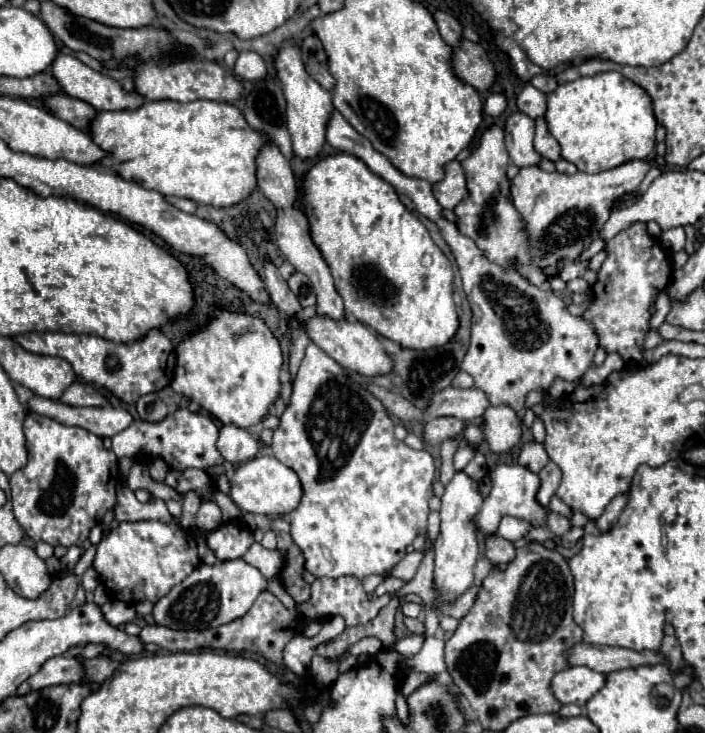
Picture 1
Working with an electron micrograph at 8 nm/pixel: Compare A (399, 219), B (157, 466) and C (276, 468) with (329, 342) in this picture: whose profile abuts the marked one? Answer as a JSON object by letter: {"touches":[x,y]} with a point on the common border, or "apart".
{"A":{"touches":[366,326]},"B":"apart","C":"apart"}

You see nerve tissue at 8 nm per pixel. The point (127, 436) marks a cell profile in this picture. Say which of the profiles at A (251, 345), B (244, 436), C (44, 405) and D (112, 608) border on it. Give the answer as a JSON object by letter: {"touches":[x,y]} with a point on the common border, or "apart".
{"A":{"touches":[211,416]},"B":{"touches":[217,448]},"C":{"touches":[124,429]},"D":"apart"}

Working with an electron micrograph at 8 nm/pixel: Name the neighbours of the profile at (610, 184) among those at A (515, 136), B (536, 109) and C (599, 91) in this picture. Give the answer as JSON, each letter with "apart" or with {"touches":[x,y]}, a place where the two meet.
{"A":{"touches":[528,165]},"B":"apart","C":{"touches":[612,168]}}

